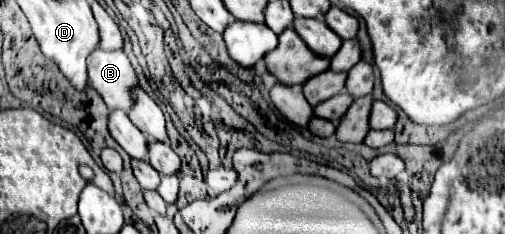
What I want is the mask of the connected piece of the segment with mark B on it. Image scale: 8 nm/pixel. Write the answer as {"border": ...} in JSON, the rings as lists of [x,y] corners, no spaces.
{"border":[[[101,48],[93,50],[87,62],[89,84],[103,96],[109,110],[131,108],[131,86],[137,84],[135,70],[123,50],[105,52]]]}

